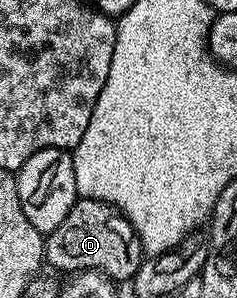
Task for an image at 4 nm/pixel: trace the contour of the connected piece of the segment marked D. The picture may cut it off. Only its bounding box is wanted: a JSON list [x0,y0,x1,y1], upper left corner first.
[43,198,145,281]

